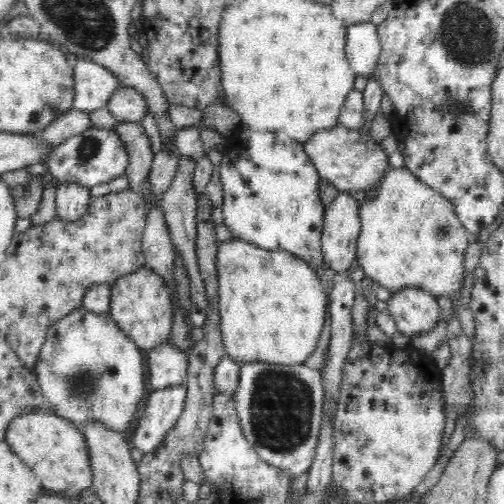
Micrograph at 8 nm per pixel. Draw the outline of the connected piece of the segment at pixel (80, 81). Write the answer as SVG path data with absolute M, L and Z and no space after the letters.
M87 58L72 59L74 98L72 110L94 112L108 104L121 82L105 67Z

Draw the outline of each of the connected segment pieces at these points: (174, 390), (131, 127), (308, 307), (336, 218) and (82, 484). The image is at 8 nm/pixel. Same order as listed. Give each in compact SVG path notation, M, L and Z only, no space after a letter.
M184 384L152 392L146 400L144 415L134 430L132 446L144 455L154 452L182 415L186 398L187 387Z
M116 122L114 131L120 135L128 151L125 175L129 180L129 189L143 196L146 208L150 210L154 202L160 203L162 198L162 194L148 189L148 174L155 156L152 152L152 142L140 122Z
M231 238L227 241L222 241L218 245L216 253L216 268L218 279L218 302L220 315L220 328L222 340L226 355L235 360L238 364L252 364L252 362L264 362L266 364L276 364L280 366L296 366L303 364L306 359L316 350L316 344L320 340L320 332L324 328L324 316L326 316L326 302L328 297L326 291L316 275L316 271L312 270L306 261L300 257L287 253L282 249L270 250L256 246L254 243L249 243L240 239Z
M340 192L326 209L321 236L325 268L334 274L346 272L357 255L361 229L360 205L350 193Z
M46 410L27 413L10 422L5 441L12 452L36 473L45 492L68 496L76 502L84 490L92 488L93 476L86 439L72 422Z

